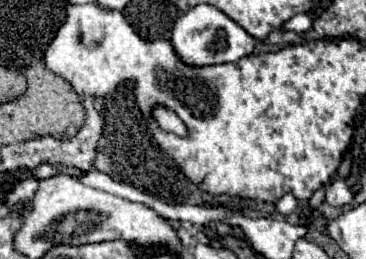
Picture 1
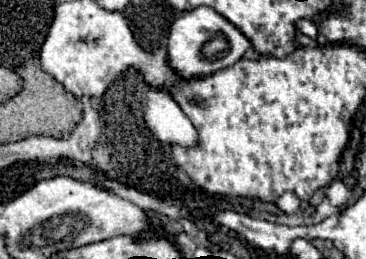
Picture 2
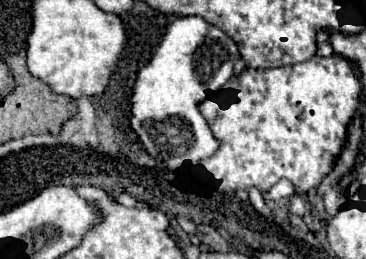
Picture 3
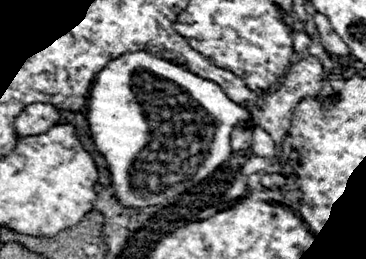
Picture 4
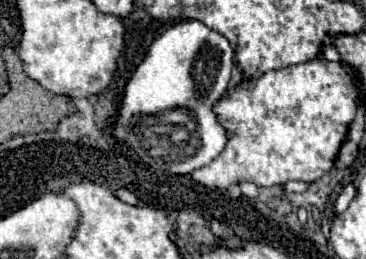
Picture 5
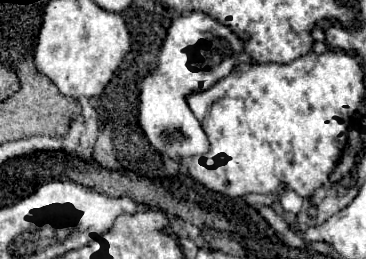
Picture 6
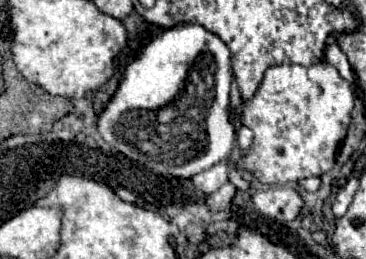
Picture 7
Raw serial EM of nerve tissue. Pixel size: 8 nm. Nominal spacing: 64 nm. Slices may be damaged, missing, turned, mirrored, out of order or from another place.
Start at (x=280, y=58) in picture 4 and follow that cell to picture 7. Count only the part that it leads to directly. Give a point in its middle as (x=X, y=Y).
(x=300, y=114)

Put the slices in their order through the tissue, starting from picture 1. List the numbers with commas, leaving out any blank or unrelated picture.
1, 2, 6, 3, 5, 7, 4

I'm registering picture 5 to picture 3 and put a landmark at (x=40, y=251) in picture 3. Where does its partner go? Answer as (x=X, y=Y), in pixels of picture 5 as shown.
(x=40, y=251)

